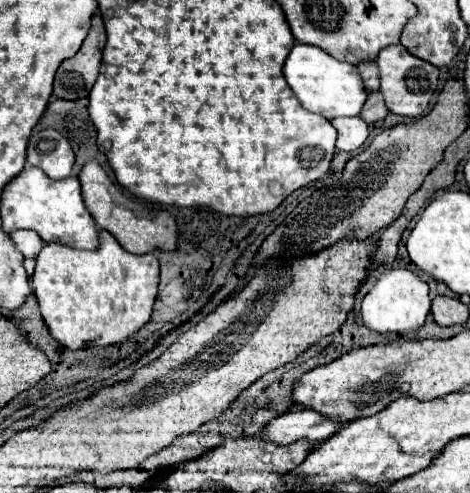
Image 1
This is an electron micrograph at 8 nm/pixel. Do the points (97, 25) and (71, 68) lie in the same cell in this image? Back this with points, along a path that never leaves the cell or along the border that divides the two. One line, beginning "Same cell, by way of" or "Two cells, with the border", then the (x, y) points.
Same cell, by way of (86, 58)

